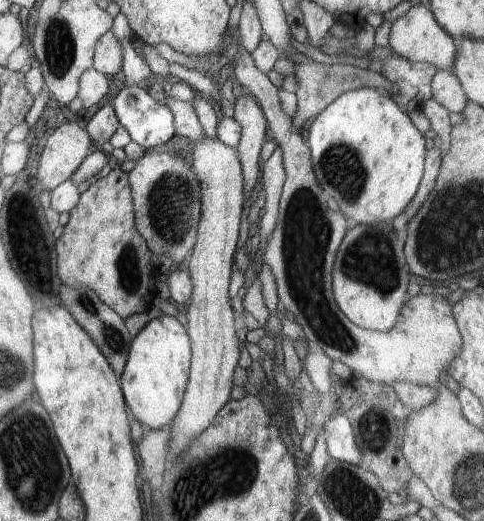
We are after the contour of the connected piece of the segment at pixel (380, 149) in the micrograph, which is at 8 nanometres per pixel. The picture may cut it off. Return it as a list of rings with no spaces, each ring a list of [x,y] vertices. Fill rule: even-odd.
[[[355,88],[338,95],[312,121],[307,137],[312,170],[350,224],[391,221],[405,209],[424,172],[425,139],[389,93]]]

